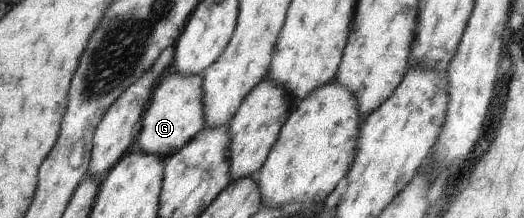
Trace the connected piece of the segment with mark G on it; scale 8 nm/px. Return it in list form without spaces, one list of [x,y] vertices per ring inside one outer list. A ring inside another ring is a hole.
[[[167,75],[153,93],[153,99],[140,124],[135,147],[143,153],[160,155],[163,159],[173,156],[206,129],[204,81],[202,75]]]

